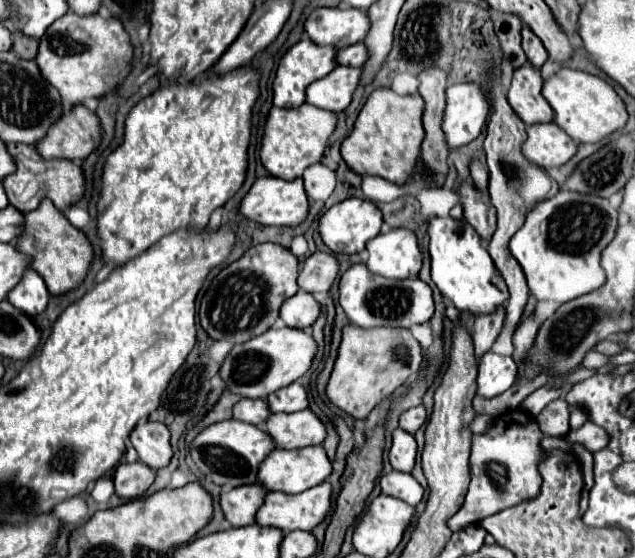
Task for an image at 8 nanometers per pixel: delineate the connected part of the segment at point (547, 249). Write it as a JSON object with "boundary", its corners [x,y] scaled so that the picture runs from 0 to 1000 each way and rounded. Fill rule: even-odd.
{"boundary":[[[877,344],[830,384],[824,409],[805,427],[802,444],[827,487],[836,527],[846,538],[890,545],[953,509],[953,487],[943,466],[953,441],[969,427],[972,405],[972,376],[962,373],[956,355],[940,355],[937,348]]]}

